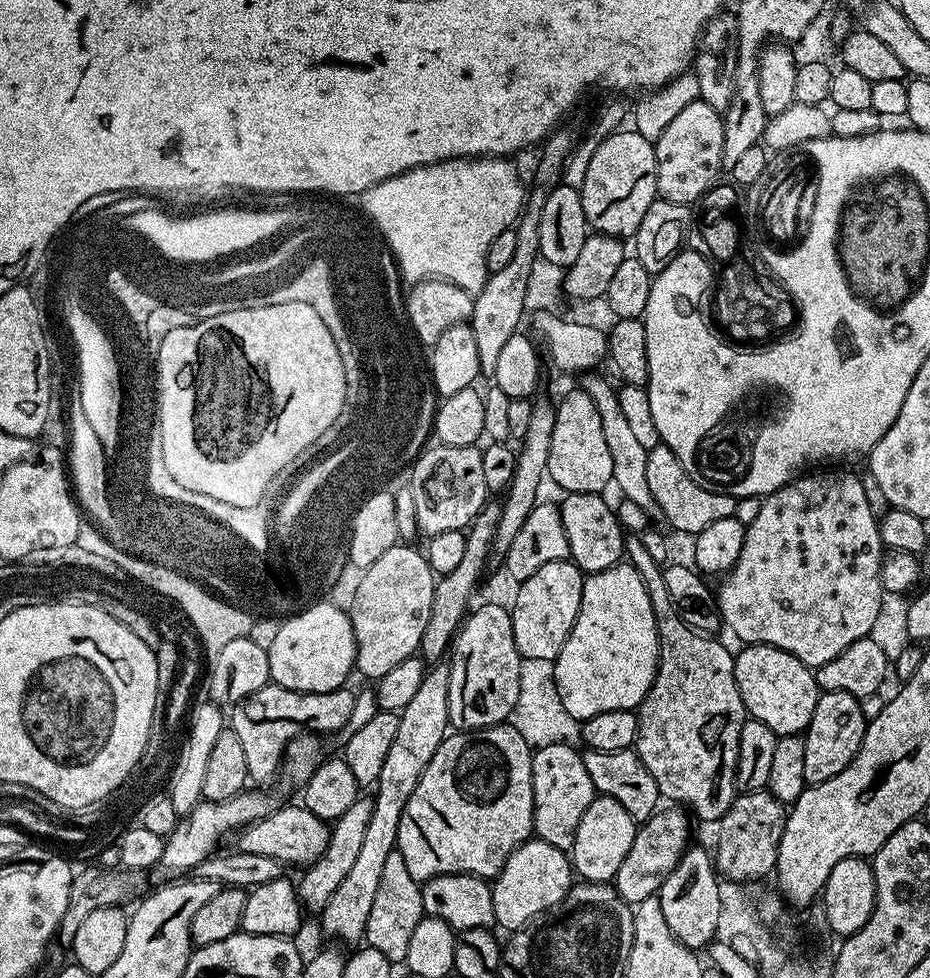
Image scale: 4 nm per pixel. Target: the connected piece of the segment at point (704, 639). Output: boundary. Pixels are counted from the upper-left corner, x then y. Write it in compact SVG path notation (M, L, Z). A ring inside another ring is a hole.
M629 535L624 542L627 563L642 578L646 586L646 594L650 594L650 606L654 610L656 629L660 635L660 661L656 667L656 677L636 712L638 730L634 750L638 758L642 758L642 766L654 774L654 782L658 782L658 790L665 801L677 800L677 805L689 804L691 815L700 820L719 822L726 810L737 798L736 763L738 762L738 734L742 734L742 726L746 719L742 694L738 690L738 682L734 674L733 649L719 644L716 638L690 627L678 614L674 602L670 598L670 590L666 590L666 578L661 561L650 558L649 551L643 546L641 537Z

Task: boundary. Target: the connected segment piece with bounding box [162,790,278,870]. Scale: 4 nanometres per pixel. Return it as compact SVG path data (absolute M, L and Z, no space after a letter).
M251 790L239 792L234 798L225 800L201 799L200 803L194 806L194 810L183 817L174 831L166 837L163 867L195 870L207 857L217 851L216 843L227 832L235 833L241 828L246 828L255 820L269 816L271 812L276 811L277 807L278 801L274 797L267 796L264 792L251 792Z

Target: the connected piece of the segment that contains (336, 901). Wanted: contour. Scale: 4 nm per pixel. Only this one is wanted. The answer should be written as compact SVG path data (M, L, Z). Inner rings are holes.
M440 662L425 671L422 687L415 692L413 700L399 712L398 734L394 734L394 742L390 742L390 754L386 754L386 762L382 762L382 774L374 785L376 792L373 813L357 861L320 913L322 928L328 935L344 938L348 942L354 942L353 944L363 939L383 867L386 866L389 854L396 851L398 822L402 822L402 810L406 810L406 802L410 794L414 794L414 786L418 786L430 758L434 758L434 750L438 750L445 736L449 735L449 698L448 664Z

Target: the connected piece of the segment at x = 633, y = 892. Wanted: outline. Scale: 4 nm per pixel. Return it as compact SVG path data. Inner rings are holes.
M673 809L657 811L651 819L637 829L634 842L630 846L630 854L626 854L626 858L622 858L622 866L618 866L618 874L614 877L614 887L627 904L635 906L646 898L657 895L664 877L670 874L670 870L674 870L674 866L680 861L680 856L689 847L689 817L685 811Z

